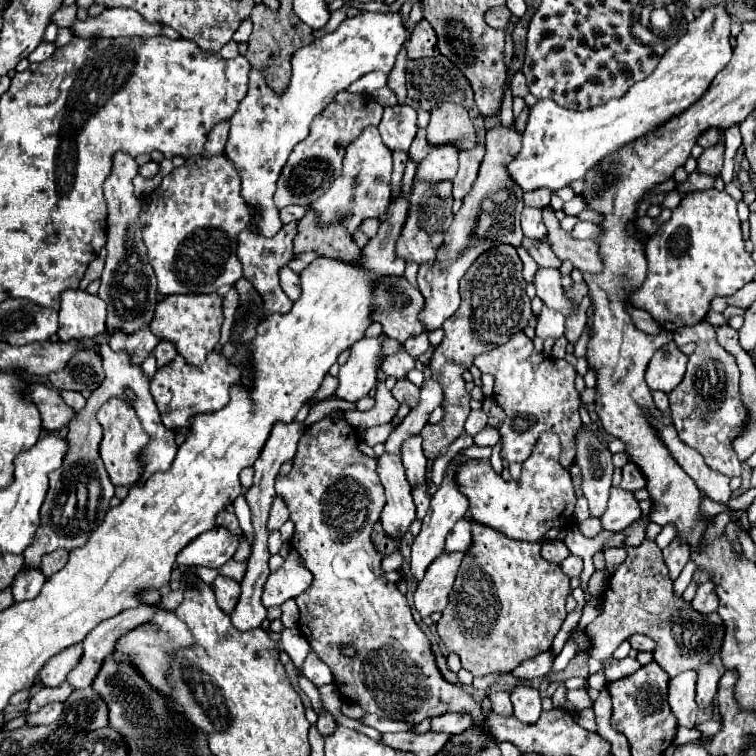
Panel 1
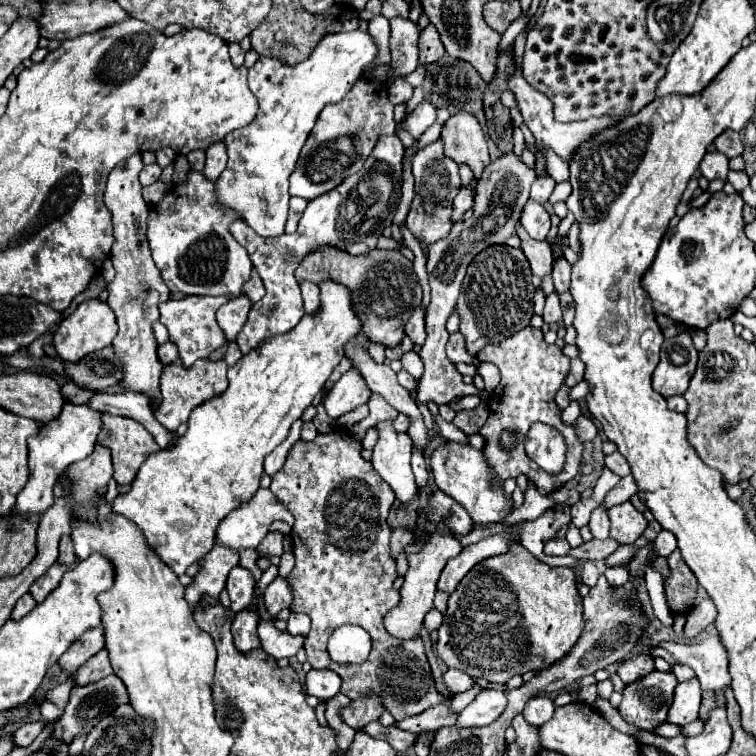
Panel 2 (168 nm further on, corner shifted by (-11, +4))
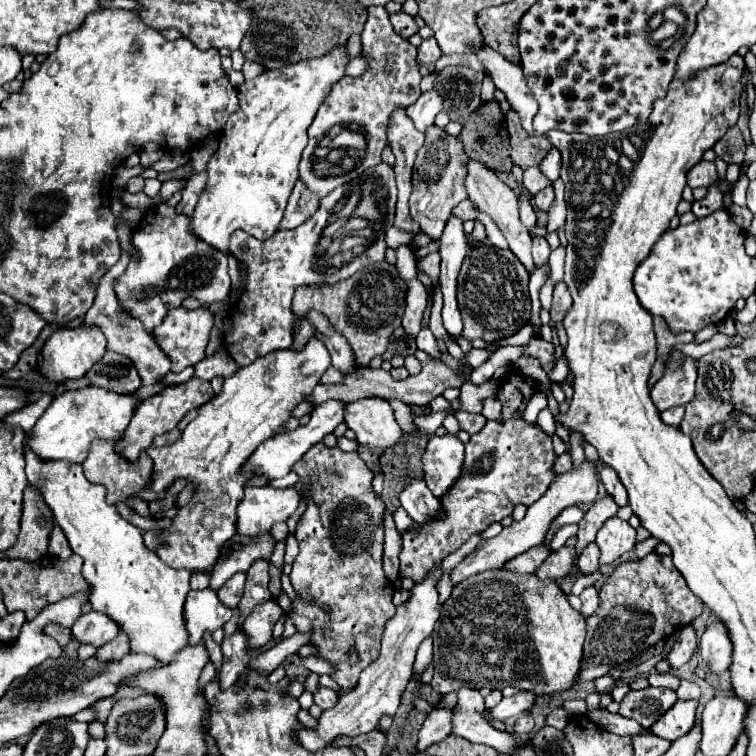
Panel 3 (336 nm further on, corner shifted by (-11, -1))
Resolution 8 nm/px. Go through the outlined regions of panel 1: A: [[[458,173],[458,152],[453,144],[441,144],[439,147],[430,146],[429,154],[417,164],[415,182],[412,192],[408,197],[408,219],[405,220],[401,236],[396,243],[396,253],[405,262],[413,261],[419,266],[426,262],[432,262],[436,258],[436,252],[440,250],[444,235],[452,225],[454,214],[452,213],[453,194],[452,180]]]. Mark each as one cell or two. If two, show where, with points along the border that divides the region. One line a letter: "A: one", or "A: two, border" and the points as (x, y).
A: two, border (451, 180), (447, 178), (433, 183), (415, 181)

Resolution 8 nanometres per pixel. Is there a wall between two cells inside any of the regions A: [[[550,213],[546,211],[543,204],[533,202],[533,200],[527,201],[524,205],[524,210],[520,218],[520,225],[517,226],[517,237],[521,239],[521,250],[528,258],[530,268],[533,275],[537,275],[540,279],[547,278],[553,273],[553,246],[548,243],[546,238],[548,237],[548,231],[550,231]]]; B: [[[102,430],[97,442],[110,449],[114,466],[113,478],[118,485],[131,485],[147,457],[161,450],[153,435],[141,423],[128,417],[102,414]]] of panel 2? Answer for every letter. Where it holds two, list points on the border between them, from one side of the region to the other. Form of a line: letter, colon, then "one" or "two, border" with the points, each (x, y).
A: two, border (519, 225), (534, 238), (545, 240)
B: one

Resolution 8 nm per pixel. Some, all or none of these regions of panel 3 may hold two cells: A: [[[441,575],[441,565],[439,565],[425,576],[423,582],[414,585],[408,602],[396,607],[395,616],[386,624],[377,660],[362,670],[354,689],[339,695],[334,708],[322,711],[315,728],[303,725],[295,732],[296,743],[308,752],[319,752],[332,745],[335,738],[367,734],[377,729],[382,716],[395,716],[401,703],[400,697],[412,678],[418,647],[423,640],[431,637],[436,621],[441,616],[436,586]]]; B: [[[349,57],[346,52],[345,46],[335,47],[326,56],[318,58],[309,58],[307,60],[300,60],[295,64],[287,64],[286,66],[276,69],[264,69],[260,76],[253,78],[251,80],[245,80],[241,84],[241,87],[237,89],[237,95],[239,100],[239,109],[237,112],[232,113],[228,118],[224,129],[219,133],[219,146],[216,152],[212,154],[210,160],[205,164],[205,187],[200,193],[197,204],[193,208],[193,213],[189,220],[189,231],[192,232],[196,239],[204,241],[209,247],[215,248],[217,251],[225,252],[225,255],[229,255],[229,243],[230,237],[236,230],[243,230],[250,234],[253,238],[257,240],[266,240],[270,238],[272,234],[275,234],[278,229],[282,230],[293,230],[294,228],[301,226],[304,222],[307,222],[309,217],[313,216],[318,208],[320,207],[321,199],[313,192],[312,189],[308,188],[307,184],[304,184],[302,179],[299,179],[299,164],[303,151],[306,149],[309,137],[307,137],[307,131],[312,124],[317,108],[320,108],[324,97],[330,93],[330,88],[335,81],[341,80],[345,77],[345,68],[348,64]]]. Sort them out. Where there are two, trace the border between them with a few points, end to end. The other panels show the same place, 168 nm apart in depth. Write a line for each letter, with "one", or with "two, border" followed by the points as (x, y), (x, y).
A: one
B: two, border (298, 178), (287, 197), (279, 228)

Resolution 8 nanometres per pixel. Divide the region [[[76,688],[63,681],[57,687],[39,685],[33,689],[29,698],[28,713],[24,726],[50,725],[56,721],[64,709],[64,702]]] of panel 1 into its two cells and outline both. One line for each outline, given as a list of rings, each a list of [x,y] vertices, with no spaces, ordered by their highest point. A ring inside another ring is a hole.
[[[69,680],[63,681],[57,687],[47,687],[39,685],[33,689],[29,698],[28,713],[36,713],[49,702],[65,702],[76,688],[69,683]]]
[[[49,702],[48,705],[44,705],[36,713],[27,715],[24,726],[50,725],[50,723],[55,722],[59,715],[61,715],[63,709],[64,702]]]

